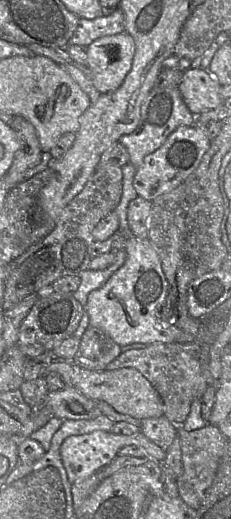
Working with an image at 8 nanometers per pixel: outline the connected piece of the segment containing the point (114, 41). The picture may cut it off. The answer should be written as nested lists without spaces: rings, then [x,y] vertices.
[[[127,31],[101,37],[87,47],[96,90],[105,94],[120,87],[132,67],[135,49],[134,39]]]

